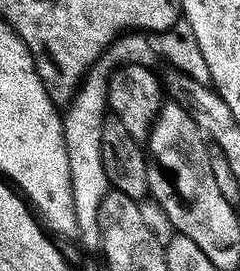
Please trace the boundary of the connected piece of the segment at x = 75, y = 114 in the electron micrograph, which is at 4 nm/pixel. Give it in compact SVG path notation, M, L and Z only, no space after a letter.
M180 20L162 32L156 33L150 42L148 35L143 32L124 32L107 47L102 58L83 75L79 89L76 90L71 101L62 111L63 139L65 140L65 152L69 162L69 176L71 177L71 192L73 194L73 212L75 213L75 229L78 237L83 237L83 242L93 248L99 246L99 221L97 212L101 206L101 200L107 195L109 183L102 164L101 132L102 125L109 115L107 104L107 79L113 68L124 63L151 64L155 54L164 58L170 69L180 70L185 76L193 80L207 84L210 83L209 64L205 64L205 55L197 44L197 36L193 27Z

